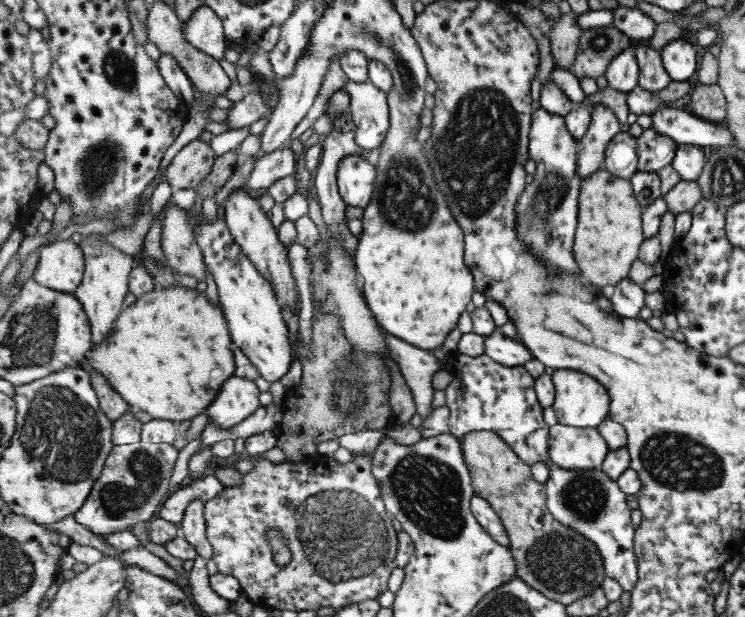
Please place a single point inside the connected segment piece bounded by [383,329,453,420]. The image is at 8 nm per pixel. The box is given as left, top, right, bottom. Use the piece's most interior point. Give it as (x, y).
(419, 366)

